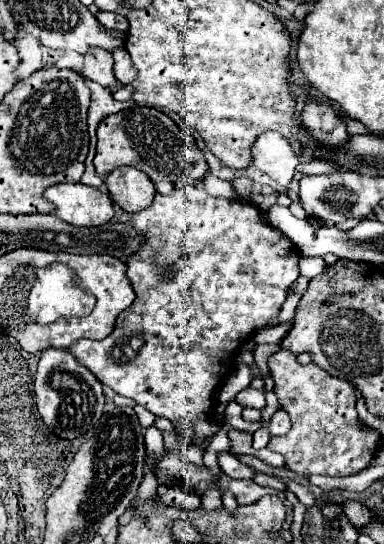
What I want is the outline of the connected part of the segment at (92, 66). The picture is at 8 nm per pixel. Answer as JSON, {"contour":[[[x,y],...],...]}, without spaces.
{"contour":[[[93,48],[91,52],[85,54],[81,74],[93,82],[99,82],[105,88],[115,88],[119,84],[113,74],[113,56],[101,48]]]}

